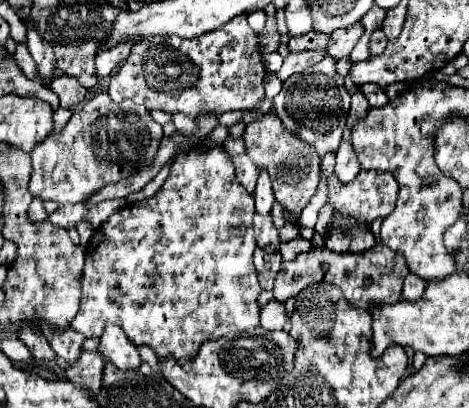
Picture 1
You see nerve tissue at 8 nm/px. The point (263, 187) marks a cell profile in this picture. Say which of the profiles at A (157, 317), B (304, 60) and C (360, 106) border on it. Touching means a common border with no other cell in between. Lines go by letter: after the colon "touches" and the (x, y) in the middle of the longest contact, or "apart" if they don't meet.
A: touches (254, 203)
B: apart
C: apart

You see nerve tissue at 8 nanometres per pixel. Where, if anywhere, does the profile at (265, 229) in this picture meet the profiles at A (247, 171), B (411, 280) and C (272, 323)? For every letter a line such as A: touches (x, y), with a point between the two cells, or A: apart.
A: apart
B: apart
C: apart

